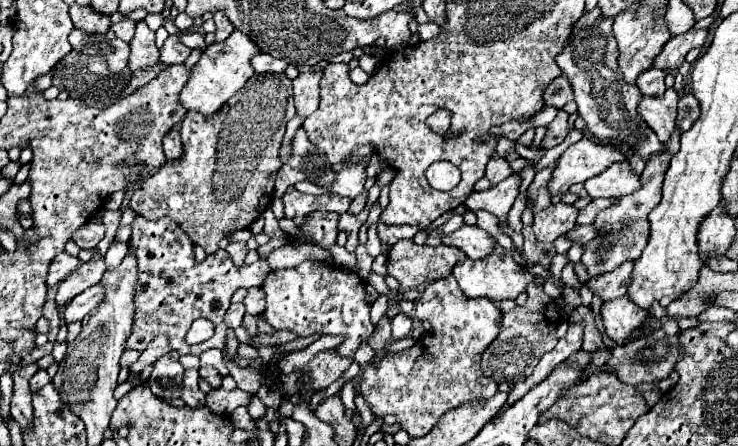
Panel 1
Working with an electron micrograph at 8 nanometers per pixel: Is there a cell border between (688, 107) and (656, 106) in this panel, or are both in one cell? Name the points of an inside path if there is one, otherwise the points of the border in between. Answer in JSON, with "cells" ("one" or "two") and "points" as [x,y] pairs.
{"cells":"two","points":[[677,128],[675,122],[677,117],[677,106],[681,95]]}

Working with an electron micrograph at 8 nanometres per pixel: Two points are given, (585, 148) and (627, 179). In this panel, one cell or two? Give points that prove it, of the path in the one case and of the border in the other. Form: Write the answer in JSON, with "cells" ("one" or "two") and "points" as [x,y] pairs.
{"cells":"two","points":[[585,183],[586,181],[591,180],[592,177],[600,176],[604,171],[606,171],[606,169],[609,169],[613,164],[628,160]]}

